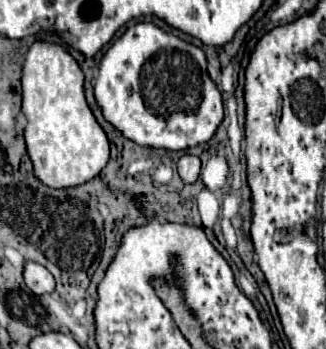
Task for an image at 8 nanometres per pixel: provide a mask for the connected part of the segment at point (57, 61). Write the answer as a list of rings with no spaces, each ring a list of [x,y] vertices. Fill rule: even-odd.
[[[37,40],[31,44],[25,66],[23,66],[23,114],[27,118],[25,126],[25,140],[27,140],[27,150],[33,160],[33,168],[37,178],[51,186],[51,188],[71,188],[85,184],[93,180],[107,164],[109,160],[109,140],[103,132],[103,128],[97,124],[87,100],[85,100],[85,90],[83,90],[83,70],[79,62],[71,56],[67,48],[55,42],[45,42]]]

